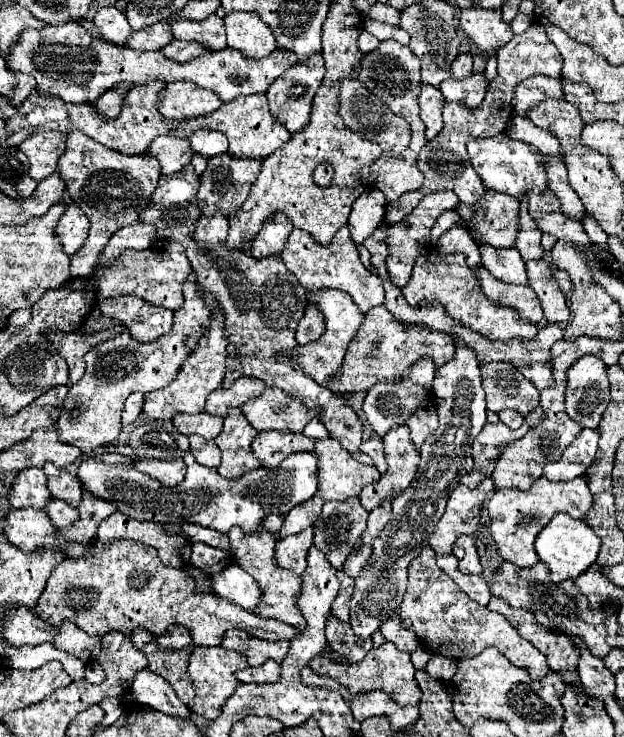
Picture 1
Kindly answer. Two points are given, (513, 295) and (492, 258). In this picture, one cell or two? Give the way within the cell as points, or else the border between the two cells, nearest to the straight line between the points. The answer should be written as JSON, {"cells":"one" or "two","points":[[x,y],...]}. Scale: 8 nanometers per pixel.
{"cells":"two","points":[[482,265],[497,280],[518,285],[528,285]]}

